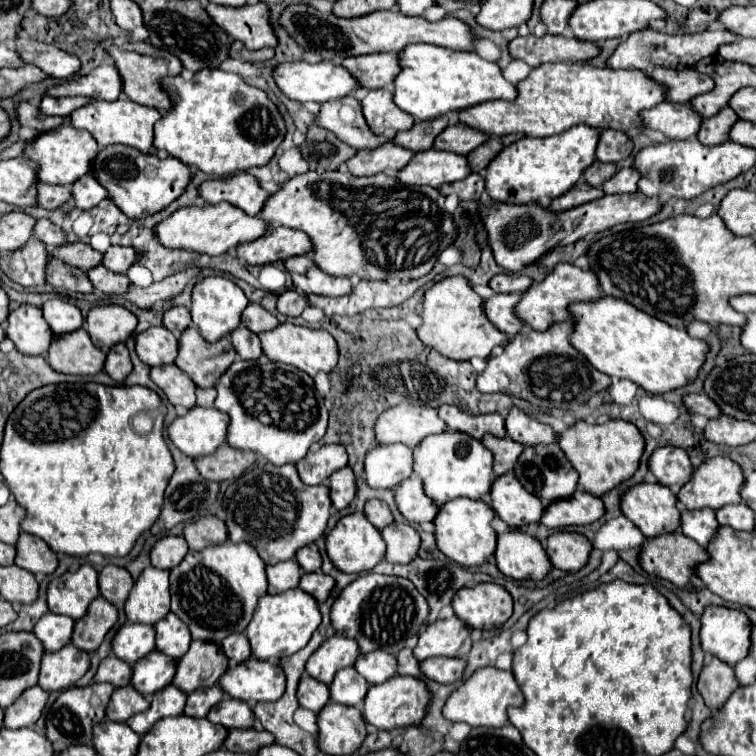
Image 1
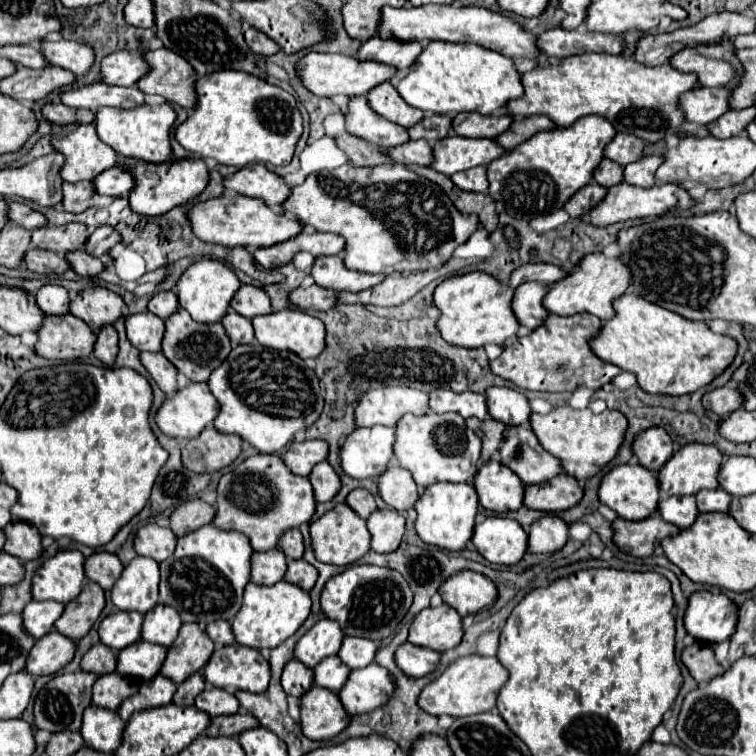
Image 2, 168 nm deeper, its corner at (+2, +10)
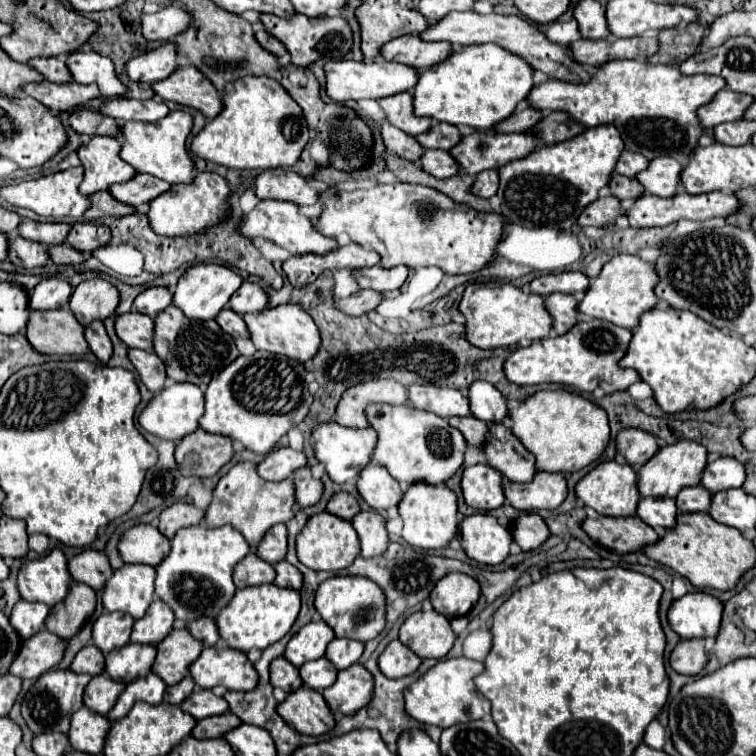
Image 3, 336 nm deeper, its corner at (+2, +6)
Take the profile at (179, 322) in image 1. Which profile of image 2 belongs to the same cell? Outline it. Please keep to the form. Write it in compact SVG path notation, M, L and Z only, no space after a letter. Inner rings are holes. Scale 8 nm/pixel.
M168 290L168 292L158 292L158 294L154 294L154 298L148 302L148 310L150 310L152 314L160 316L162 320L170 318L170 314L174 314L178 308L180 308L180 304L178 304L178 298L176 298L176 294L174 294L172 290Z

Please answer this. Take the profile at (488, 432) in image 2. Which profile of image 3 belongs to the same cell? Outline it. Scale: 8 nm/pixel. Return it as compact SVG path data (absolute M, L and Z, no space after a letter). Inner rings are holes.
M454 416L454 418L448 418L448 422L462 432L462 436L466 438L468 444L472 444L476 448L482 448L484 440L486 440L486 434L488 434L486 422L474 418L474 416L466 416L466 418Z

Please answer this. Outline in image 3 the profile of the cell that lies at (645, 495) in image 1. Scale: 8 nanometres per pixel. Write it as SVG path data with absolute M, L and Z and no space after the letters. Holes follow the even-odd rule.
M616 460L600 462L598 466L594 466L584 478L578 480L578 484L574 486L574 492L584 502L584 506L596 510L602 516L634 516L636 506L640 502L634 468L630 464L622 464Z

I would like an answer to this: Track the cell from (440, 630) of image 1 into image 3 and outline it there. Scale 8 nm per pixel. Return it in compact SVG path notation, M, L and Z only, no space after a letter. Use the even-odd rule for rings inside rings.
M422 610L404 620L398 640L420 658L440 660L450 652L456 636L446 616L438 614L436 610Z

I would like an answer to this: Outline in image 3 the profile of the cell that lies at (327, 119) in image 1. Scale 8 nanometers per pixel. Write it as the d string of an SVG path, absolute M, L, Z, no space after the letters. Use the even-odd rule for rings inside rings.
M382 122L380 124L380 132L382 132L382 138L384 138L384 144L386 144L386 150L390 154L396 154L400 158L406 158L406 160L420 160L422 154L424 154L424 148L416 142L414 136L408 136L404 134L402 130L394 128L390 122Z

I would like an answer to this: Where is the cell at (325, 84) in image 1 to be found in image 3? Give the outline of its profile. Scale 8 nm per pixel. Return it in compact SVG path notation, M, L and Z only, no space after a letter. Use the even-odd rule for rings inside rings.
M330 60L324 66L326 72L326 94L334 102L348 102L348 100L362 100L362 98L386 98L400 92L414 90L418 82L418 72L412 66L388 60L374 60L374 62L354 62L354 60Z

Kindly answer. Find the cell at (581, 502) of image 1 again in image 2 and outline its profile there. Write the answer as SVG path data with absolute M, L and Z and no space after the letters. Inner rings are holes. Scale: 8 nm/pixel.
M560 474L542 486L526 486L526 506L542 512L562 512L574 508L584 496L584 488L574 476Z

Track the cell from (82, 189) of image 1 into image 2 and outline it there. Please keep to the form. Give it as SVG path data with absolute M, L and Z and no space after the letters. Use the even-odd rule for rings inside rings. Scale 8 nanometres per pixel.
M110 168L110 170L104 170L102 174L98 174L98 178L92 180L94 182L94 188L98 194L104 194L104 196L120 196L120 194L126 194L132 190L134 186L134 178L122 170L122 168Z

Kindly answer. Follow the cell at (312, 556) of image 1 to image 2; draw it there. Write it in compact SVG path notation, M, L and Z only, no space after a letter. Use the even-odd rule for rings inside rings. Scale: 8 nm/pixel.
M298 528L294 530L288 530L282 534L280 542L278 542L278 548L288 556L288 558L302 558L304 556L304 540L302 540L302 534Z

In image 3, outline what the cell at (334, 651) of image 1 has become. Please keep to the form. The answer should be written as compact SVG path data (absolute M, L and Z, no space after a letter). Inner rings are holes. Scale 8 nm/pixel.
M318 620L318 622L308 622L306 626L302 626L286 644L286 652L284 656L296 666L300 668L302 664L310 662L310 660L318 660L324 656L326 652L326 644L334 638L334 632L330 630L330 626L326 626L326 622Z

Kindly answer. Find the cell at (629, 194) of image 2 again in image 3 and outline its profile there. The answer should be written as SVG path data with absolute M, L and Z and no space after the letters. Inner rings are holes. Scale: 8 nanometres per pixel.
M686 192L676 194L674 198L660 198L660 196L650 196L650 194L642 194L632 208L626 210L626 218L630 222L632 228L644 228L644 226L668 226L672 222L678 222L682 218L688 220L696 220L696 222L704 222L708 218L714 216L730 216L732 212L736 212L740 208L740 200L736 198L736 194L726 194L726 192L708 192L708 194L698 194L698 196L690 196Z

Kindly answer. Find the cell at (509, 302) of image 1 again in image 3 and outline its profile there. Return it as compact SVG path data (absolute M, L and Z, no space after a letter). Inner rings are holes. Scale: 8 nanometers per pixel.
M550 294L546 298L546 308L554 320L554 332L566 334L578 322L578 300L570 294Z

